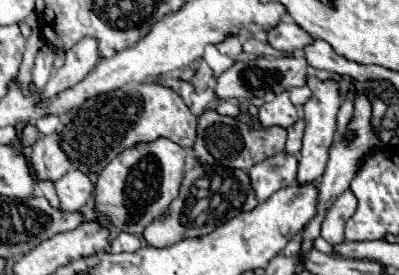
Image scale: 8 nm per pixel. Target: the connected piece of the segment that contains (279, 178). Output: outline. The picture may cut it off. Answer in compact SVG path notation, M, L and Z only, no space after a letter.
M286 151L254 165L248 173L250 173L250 181L254 183L254 191L258 195L258 201L264 203L272 193L294 185L296 183L296 169L298 169L296 157Z

